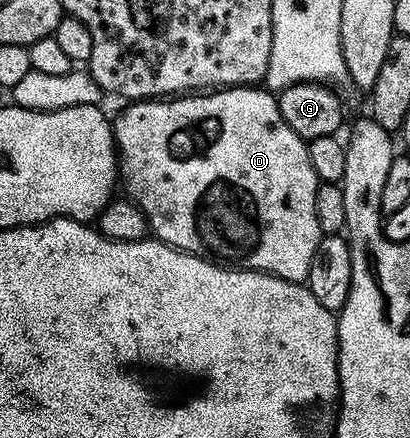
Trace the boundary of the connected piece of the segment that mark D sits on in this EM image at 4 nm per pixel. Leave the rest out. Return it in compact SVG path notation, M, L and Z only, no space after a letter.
M258 85L228 87L214 89L206 94L190 93L169 101L134 101L123 107L126 108L119 113L118 120L115 118L112 123L120 164L120 183L130 190L129 198L146 215L146 226L153 238L175 247L177 251L186 251L189 255L198 255L201 259L217 261L235 269L263 271L265 275L274 275L293 283L305 284L309 280L312 257L316 257L316 245L323 236L320 221L316 221L316 189L320 180L308 157L307 140L301 139L288 125L288 121L280 117L278 100L269 90Z

